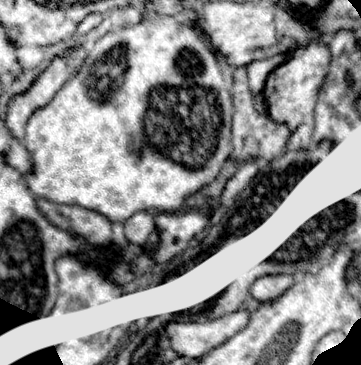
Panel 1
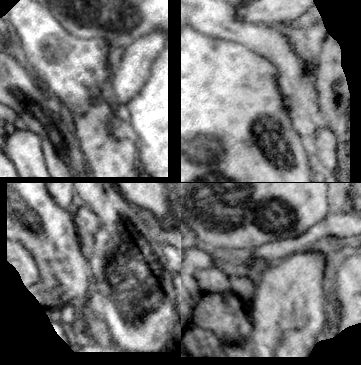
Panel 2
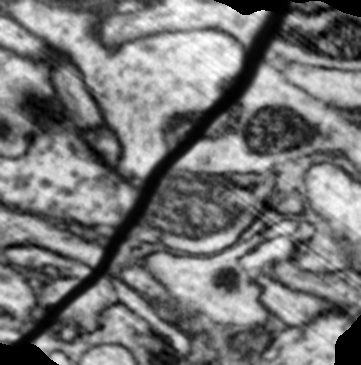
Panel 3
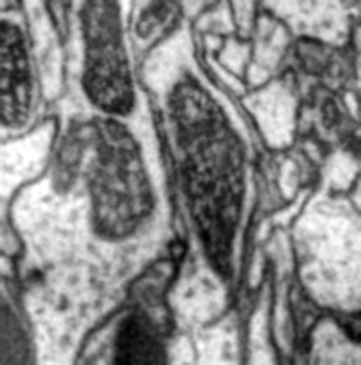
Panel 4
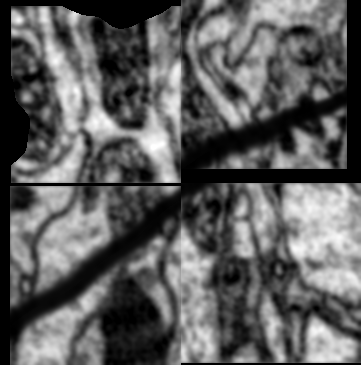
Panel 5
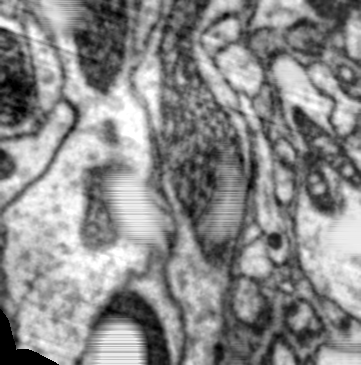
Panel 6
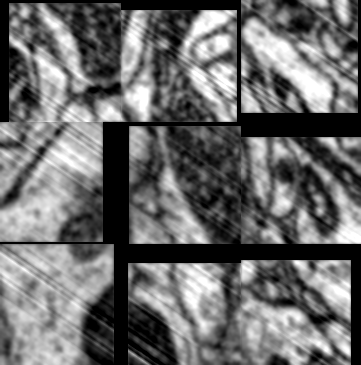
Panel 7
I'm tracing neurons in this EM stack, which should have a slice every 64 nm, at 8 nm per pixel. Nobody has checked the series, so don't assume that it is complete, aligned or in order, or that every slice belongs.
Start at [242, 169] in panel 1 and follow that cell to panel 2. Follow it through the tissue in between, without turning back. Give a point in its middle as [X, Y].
[176, 260]

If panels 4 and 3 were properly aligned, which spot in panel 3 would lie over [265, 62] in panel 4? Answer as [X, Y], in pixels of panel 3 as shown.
[266, 290]

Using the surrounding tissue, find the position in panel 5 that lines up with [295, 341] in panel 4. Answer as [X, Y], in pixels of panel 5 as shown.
[283, 320]

